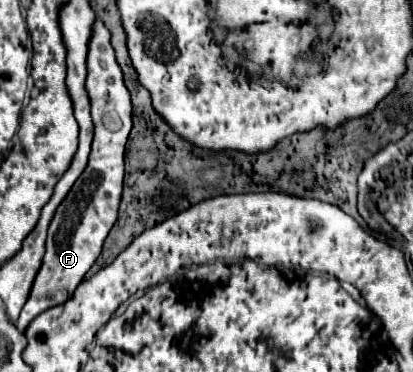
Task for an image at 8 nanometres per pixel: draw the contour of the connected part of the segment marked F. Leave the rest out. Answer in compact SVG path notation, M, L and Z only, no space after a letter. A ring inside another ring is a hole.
M101 21L95 23L95 37L91 39L91 51L87 55L87 91L95 123L95 139L89 155L89 165L75 181L51 221L43 265L35 277L31 295L17 319L19 331L25 331L25 327L39 313L59 303L65 303L73 295L85 273L99 257L103 241L113 223L117 221L117 209L123 189L123 155L131 131L131 97L123 83L121 67L115 59L111 33Z

